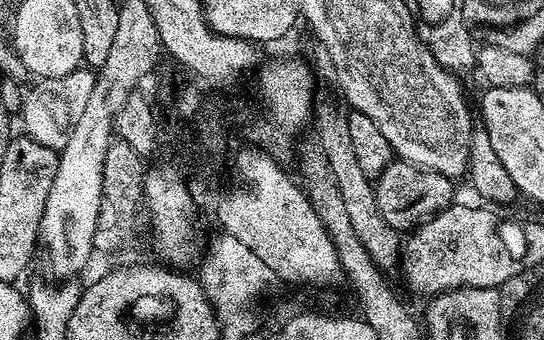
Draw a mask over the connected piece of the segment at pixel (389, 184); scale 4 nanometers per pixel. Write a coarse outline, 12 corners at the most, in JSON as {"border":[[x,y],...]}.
{"border":[[392,159],[379,214],[411,231],[452,204],[452,178]]}

